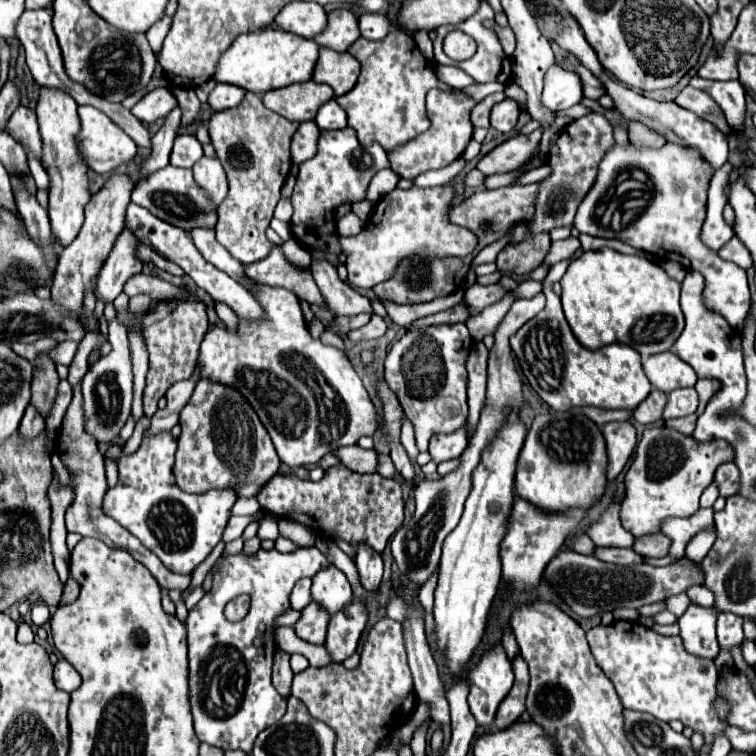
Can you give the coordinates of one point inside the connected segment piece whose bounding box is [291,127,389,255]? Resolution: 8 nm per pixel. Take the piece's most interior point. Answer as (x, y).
(340, 172)

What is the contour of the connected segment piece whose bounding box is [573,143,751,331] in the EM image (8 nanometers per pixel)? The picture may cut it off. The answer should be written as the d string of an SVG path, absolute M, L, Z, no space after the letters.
M615 143L601 159L597 179L581 201L573 227L577 227L579 233L593 237L625 241L635 249L643 249L659 257L663 249L665 257L677 259L691 271L699 271L705 279L705 307L723 315L729 325L739 331L751 307L745 269L731 261L723 261L701 241L711 177L711 165L695 147L665 143L663 147L653 149L635 147L633 143Z

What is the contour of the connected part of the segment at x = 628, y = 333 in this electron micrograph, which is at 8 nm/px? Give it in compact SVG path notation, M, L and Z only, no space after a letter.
M599 249L599 251L585 251L579 259L575 259L567 273L561 279L563 287L563 311L565 317L575 333L587 349L601 349L611 343L625 343L641 353L641 357L649 357L655 353L669 351L669 347L677 341L683 331L683 311L679 307L679 291L681 285L671 279L659 265L651 263L649 259L637 255L623 255L613 249Z

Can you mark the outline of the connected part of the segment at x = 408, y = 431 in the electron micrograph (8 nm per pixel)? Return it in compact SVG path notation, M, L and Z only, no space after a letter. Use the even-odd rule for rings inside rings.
M403 417L403 427L401 427L401 443L405 447L405 451L409 453L411 463L415 463L415 457L419 455L417 447L415 447L415 435L413 435L413 425L407 417Z

